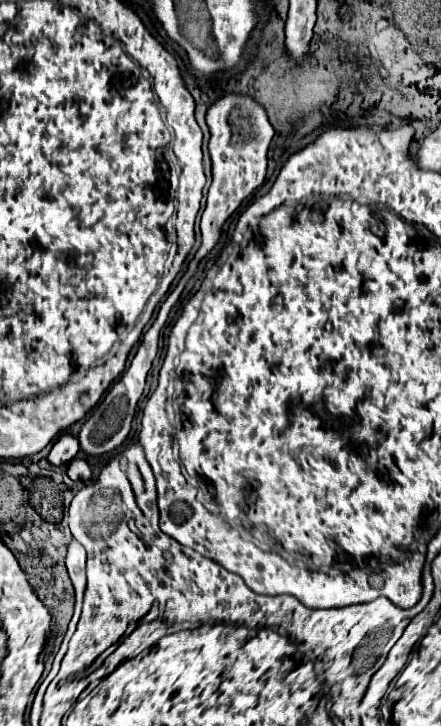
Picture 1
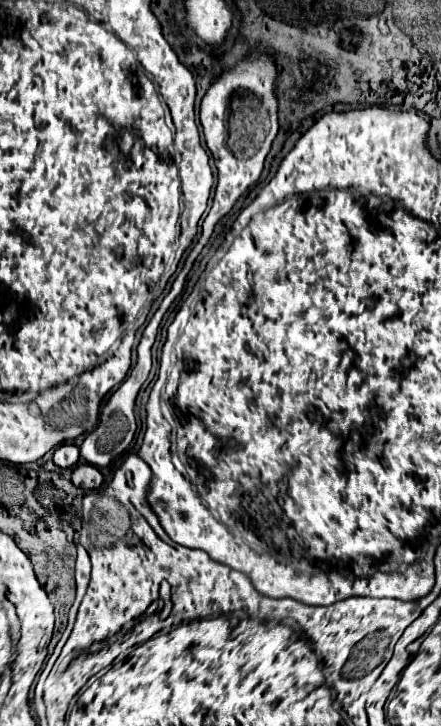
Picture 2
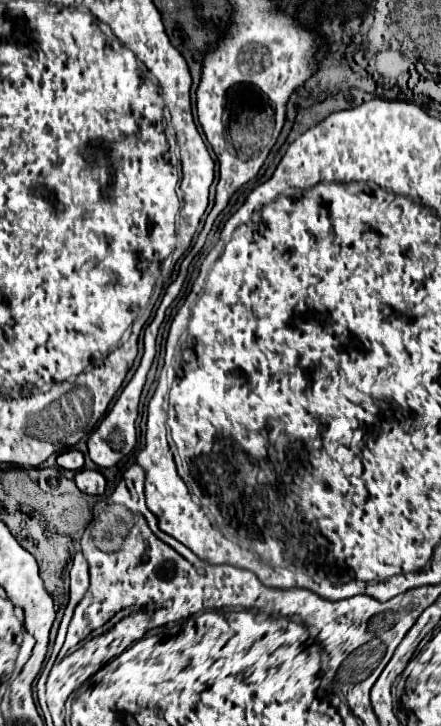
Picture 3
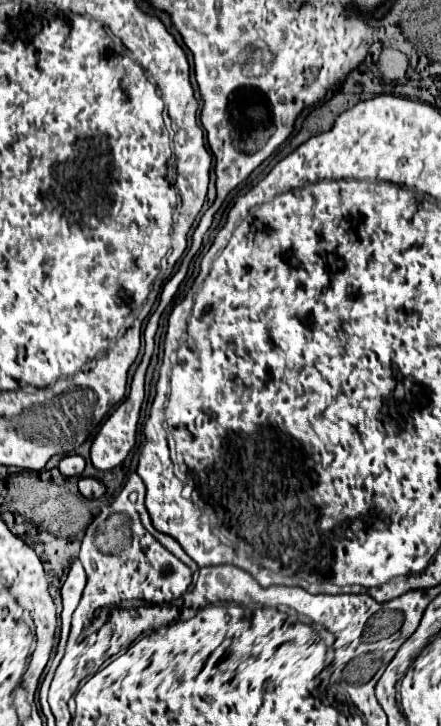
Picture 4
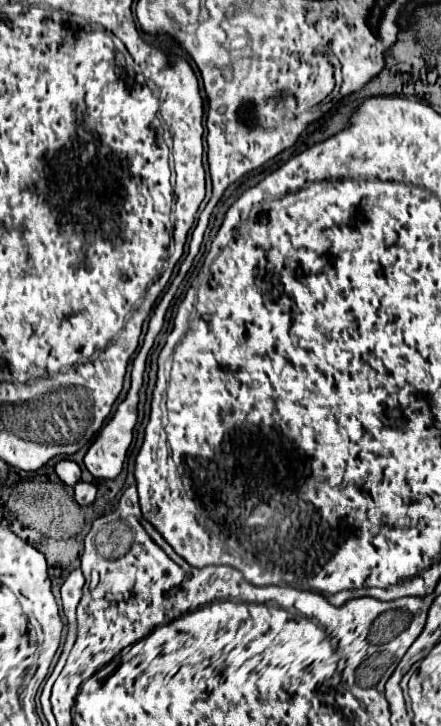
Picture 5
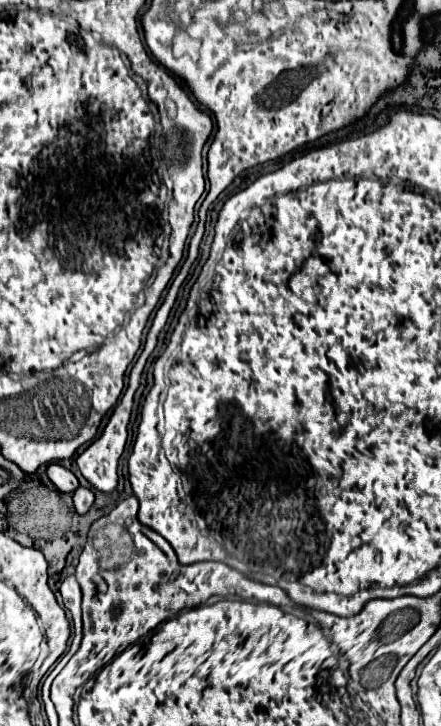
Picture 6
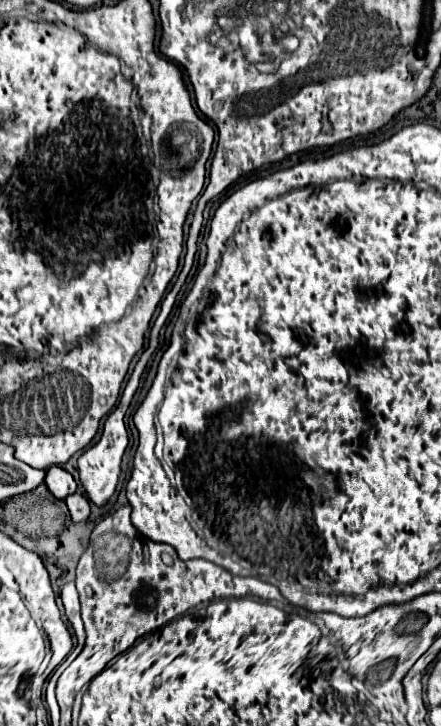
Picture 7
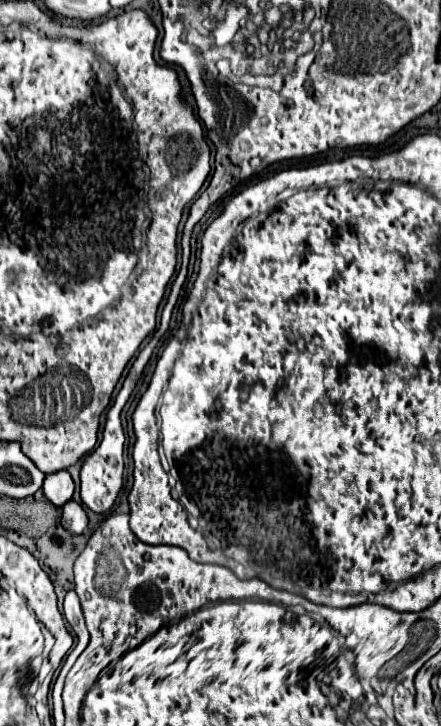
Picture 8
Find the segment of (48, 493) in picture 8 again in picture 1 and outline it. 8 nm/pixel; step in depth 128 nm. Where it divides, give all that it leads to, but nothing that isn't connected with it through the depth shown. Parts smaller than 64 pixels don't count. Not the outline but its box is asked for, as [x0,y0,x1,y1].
[48,432,80,466]

